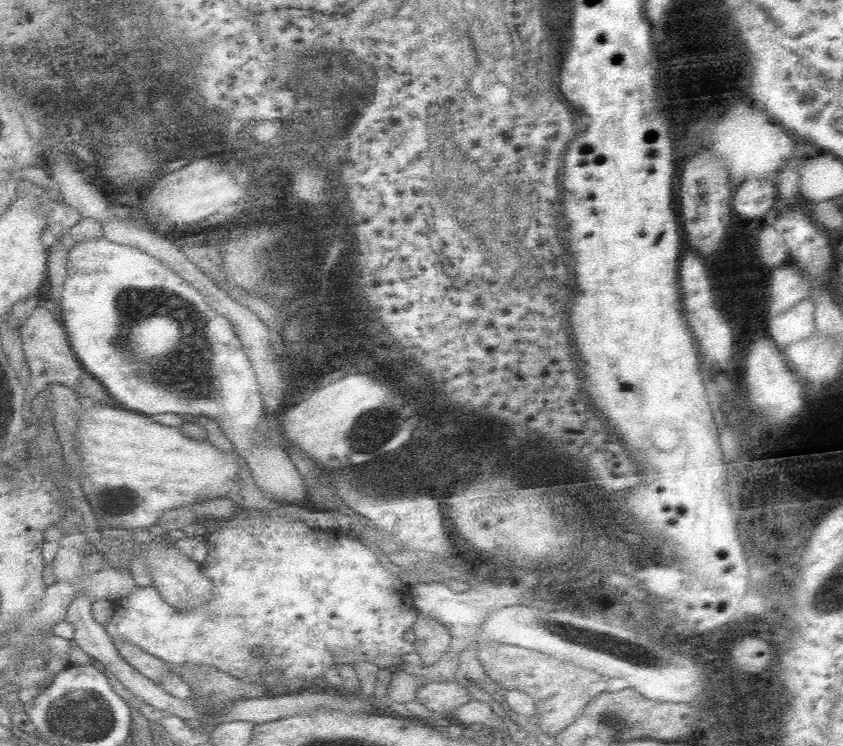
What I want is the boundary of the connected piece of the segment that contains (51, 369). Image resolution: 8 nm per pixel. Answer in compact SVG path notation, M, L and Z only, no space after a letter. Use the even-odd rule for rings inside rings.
M36 308L18 330L22 337L22 346L28 362L31 376L26 390L30 397L42 392L50 383L60 383L81 391L82 376L85 370L76 353L71 349L69 339L62 322L58 322L52 312L46 308Z

